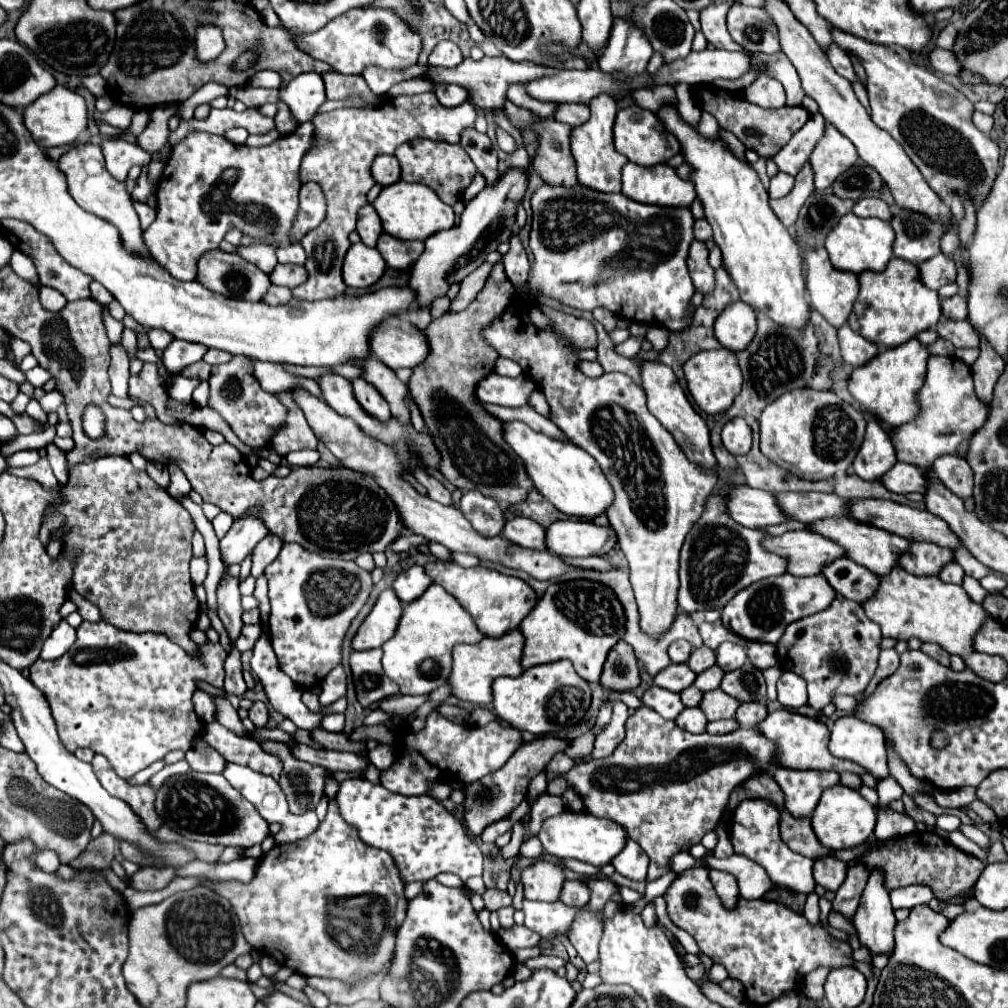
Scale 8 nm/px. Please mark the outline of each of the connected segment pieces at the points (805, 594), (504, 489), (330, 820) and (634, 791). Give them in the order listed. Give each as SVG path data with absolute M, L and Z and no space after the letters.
M784 574L784 576L760 580L748 586L746 590L740 590L740 594L736 594L736 598L732 598L728 606L724 606L722 622L724 626L728 626L728 630L734 630L746 640L778 644L788 624L806 618L810 614L816 614L820 610L826 610L834 598L836 592L832 590L832 586L828 586L822 574L808 576L808 578Z
M502 260L492 266L492 274L484 284L484 290L462 312L444 314L430 322L426 338L430 342L430 356L414 368L408 382L410 396L418 404L424 422L442 454L440 472L460 490L478 490L494 498L500 506L520 504L534 490L532 480L524 470L524 462L512 454L512 448L504 442L502 420L474 406L476 384L494 372L496 350L482 338L482 328L492 322L500 310L504 310L514 298L514 286L506 280Z
M336 798L330 800L328 804L328 814L324 818L324 822L320 822L318 830L314 834L310 834L304 840L298 840L294 844L284 844L284 846L274 846L270 852L266 852L258 864L256 876L252 882L242 884L242 882L212 882L212 888L224 896L234 912L240 918L240 926L242 932L248 940L250 946L258 948L262 954L270 954L272 958L276 958L278 964L286 964L290 966L294 972L302 974L302 976L322 976L322 978L340 978L344 982L356 982L360 978L366 978L374 972L378 972L384 962L388 962L394 956L394 940L396 940L396 932L400 928L400 924L406 918L406 906L408 900L404 896L404 882L400 882L400 870L396 870L396 864L392 862L392 856L386 850L376 850L364 842L360 842L360 836L356 834L354 826L348 826L348 822L344 822L344 818L340 818L340 808L336 806Z
M640 706L626 720L626 738L610 756L600 760L592 758L562 776L566 776L572 788L582 796L586 812L622 824L628 830L628 836L642 846L650 858L646 882L652 882L670 872L670 860L674 854L688 852L694 844L700 844L706 832L716 828L732 790L740 786L740 782L746 782L752 774L772 774L776 768L776 742L764 738L756 728L738 728L724 736L710 736L706 732L690 734L674 722L664 720L652 708Z

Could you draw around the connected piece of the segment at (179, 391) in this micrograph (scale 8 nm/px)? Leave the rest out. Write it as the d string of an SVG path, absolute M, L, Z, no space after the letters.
M172 376L168 380L168 394L174 396L178 402L191 402L192 390L201 383L201 380L194 378L188 380L184 376Z

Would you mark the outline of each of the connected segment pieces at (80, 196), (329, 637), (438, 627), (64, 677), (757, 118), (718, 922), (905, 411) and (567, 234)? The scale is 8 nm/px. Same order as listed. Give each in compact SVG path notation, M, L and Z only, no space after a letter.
M86 142L86 144L78 144L78 146L70 148L66 154L60 156L58 166L68 178L68 190L72 194L72 198L76 198L76 202L80 202L80 206L84 206L84 210L96 214L98 218L104 218L106 222L112 222L112 226L118 228L120 238L124 238L126 250L132 250L134 254L148 254L148 248L144 246L144 240L142 240L144 232L140 228L138 214L132 206L132 198L128 194L126 182L116 182L116 178L112 178L108 174L106 166L104 166L104 154L100 150L100 144Z
M284 544L264 576L268 578L268 598L272 604L272 648L280 668L302 690L312 688L340 664L344 634L370 596L372 576L354 560L326 558L296 544Z
M432 584L420 598L404 606L400 624L394 636L382 644L382 668L400 686L402 694L430 694L448 682L448 674L452 668L452 646L454 644L476 644L484 638L476 628L472 616L458 604L454 596L450 596L442 586Z
M104 620L82 622L78 626L78 640L72 648L56 660L36 660L30 668L32 684L46 696L52 716L56 720L58 736L66 750L90 748L96 754L104 754L120 778L132 778L152 762L164 758L170 750L188 750L190 742L200 736L204 722L196 716L192 706L192 692L196 680L204 680L216 688L224 686L224 658L222 646L200 646L200 656L188 656L168 636L156 632L126 632Z
M712 84L696 86L694 88L694 98L696 98L696 104L704 112L710 112L718 120L720 128L732 132L738 140L742 140L742 144L746 148L756 150L760 156L774 156L792 138L792 134L796 130L800 130L800 126L804 126L804 122L810 118L810 114L802 106L796 106L796 108L784 106L784 108L778 108L778 110L766 110L766 108L760 108L756 104L750 104L750 102L742 100L734 92L720 90Z
M706 868L680 872L664 898L670 920L692 934L700 950L722 964L730 978L740 980L746 988L746 1000L756 1006L766 1006L782 994L794 992L802 978L816 968L834 970L854 966L856 962L848 942L830 936L822 922L812 924L804 914L798 914L780 902L744 900L740 896L732 910L726 908L720 902Z
M912 338L910 342L898 348L882 350L872 362L860 368L854 368L848 382L848 390L856 400L856 404L860 406L860 410L870 412L876 420L888 426L900 426L900 424L912 422L920 414L918 390L924 384L928 356L930 354L926 346L922 346L916 338Z
M544 184L538 192L534 192L532 196L532 210L534 210L534 220L532 220L532 232L530 232L530 250L534 254L534 266L530 268L530 276L528 276L528 284L520 290L522 298L538 298L538 294L548 296L548 298L556 298L572 308L578 310L594 310L598 306L608 308L610 312L614 312L616 316L622 316L626 320L632 322L644 322L650 326L664 326L668 330L684 330L690 326L690 298L694 294L694 286L692 286L692 278L688 278L688 246L694 242L694 216L688 210L672 210L668 206L648 206L642 202L632 202L630 198L626 198L624 194L602 194L596 190L590 190L586 186L572 186L572 188L562 188L562 186L548 186Z

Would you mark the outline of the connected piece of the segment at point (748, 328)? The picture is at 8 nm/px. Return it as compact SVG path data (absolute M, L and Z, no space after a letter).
M744 302L730 304L716 318L714 334L724 348L732 352L746 350L756 336L756 312Z

